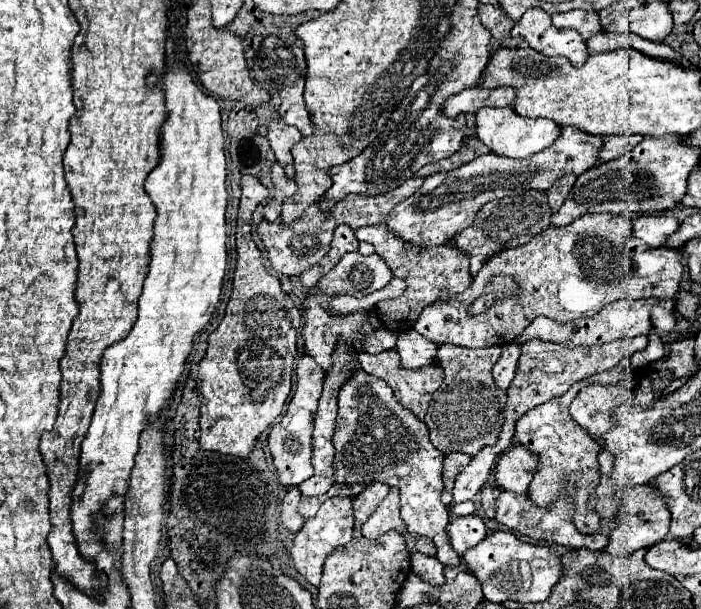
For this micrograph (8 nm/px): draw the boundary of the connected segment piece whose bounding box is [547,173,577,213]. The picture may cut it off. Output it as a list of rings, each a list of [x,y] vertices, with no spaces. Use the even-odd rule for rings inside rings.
[[[573,173],[563,175],[551,189],[547,189],[547,201],[549,201],[553,213],[555,213],[555,211],[563,205],[563,201],[567,199],[567,195],[569,195],[569,191],[571,191],[575,179],[577,179],[577,177],[575,177]]]

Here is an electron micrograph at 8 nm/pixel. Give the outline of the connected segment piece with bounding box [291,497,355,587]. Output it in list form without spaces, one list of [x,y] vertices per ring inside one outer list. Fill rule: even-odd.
[[[331,497],[321,505],[321,509],[317,511],[317,515],[313,519],[305,521],[303,529],[295,535],[295,543],[291,547],[291,559],[297,567],[297,571],[311,585],[319,587],[325,557],[335,547],[341,547],[341,545],[349,543],[349,539],[353,537],[353,525],[355,525],[355,517],[353,517],[353,509],[351,509],[351,499],[349,497]]]

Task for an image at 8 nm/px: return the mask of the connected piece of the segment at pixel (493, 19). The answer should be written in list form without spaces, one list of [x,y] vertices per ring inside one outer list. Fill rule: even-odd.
[[[479,5],[477,15],[479,15],[481,23],[491,31],[491,35],[501,43],[501,47],[521,47],[521,45],[515,45],[517,41],[511,37],[511,29],[513,29],[515,21],[509,19],[501,7]]]

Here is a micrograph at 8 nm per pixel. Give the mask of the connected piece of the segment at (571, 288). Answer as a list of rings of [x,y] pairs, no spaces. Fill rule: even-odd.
[[[585,213],[565,227],[549,225],[529,243],[493,255],[485,267],[481,267],[477,277],[473,277],[469,289],[459,295],[451,295],[447,301],[425,307],[413,329],[439,345],[449,343],[461,347],[491,347],[511,343],[539,315],[557,323],[567,323],[591,317],[605,305],[619,299],[673,299],[679,291],[679,281],[683,275],[681,251],[671,253],[673,267],[669,267],[669,271],[677,271],[677,277],[641,279],[635,273],[633,259],[637,247],[639,251],[649,249],[649,245],[633,237],[631,219],[627,215]],[[499,273],[513,275],[517,283],[521,283],[521,293],[497,301],[497,305],[481,315],[471,315],[471,303],[485,293],[487,281]],[[463,319],[467,319],[469,325],[463,325]]]

